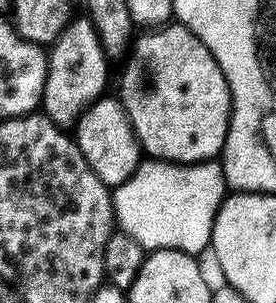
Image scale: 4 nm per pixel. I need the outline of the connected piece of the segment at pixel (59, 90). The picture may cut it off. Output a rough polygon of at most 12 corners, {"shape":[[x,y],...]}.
{"shape":[[89,17],[48,50],[41,109],[63,128],[107,93]]}

